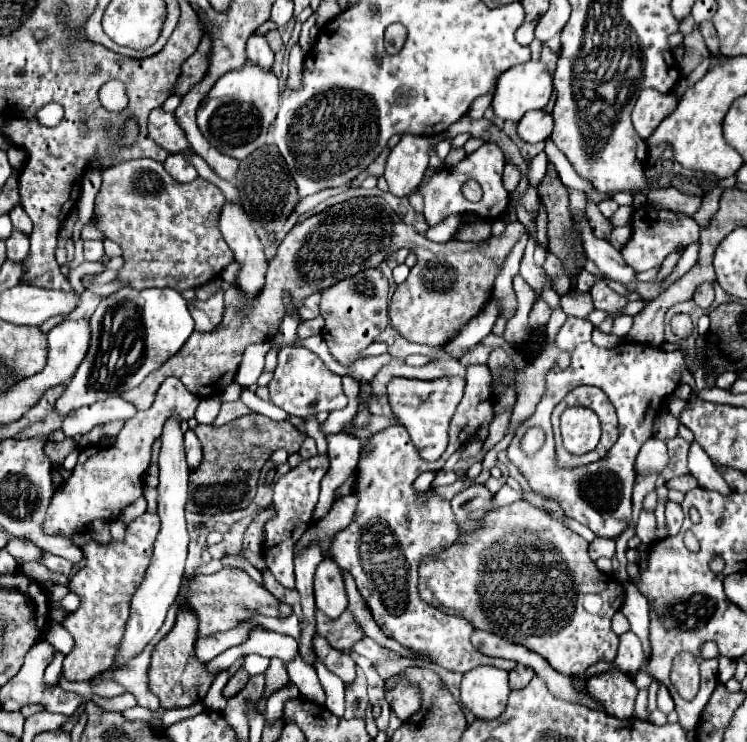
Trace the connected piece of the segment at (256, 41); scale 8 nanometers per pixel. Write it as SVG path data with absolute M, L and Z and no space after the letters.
M251 35L247 41L247 59L261 69L271 69L273 65L273 51L269 49L263 35Z

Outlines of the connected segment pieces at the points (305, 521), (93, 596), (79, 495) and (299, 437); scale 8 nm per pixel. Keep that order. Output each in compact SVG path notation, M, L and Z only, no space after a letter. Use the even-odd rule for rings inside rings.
M315 455L311 459L301 461L295 469L291 469L287 475L283 475L273 489L273 507L275 517L265 523L265 561L269 571L275 575L275 579L283 585L293 589L293 545L303 535L303 531L309 527L311 513L319 499L319 483L323 475L327 473L330 461L327 455Z
M145 513L127 525L127 537L119 543L99 545L89 541L81 547L87 565L79 569L71 581L69 591L81 601L79 609L63 619L63 627L75 639L75 645L63 661L63 675L67 681L91 681L97 673L103 673L113 665L113 647L121 639L125 619L129 617L129 595L137 589L145 575L145 567L153 555L153 541L159 531L159 515Z
M167 377L149 409L139 411L133 419L125 421L121 433L117 435L117 441L109 447L103 445L91 445L81 449L77 465L67 479L65 487L59 487L51 499L51 511L47 511L45 519L45 533L49 535L67 535L87 531L89 523L95 519L115 519L121 515L121 511L131 505L137 497L143 495L143 477L145 469L149 467L149 455L151 445L155 439L159 439L163 431L165 419L175 413L181 421L191 419L195 415L195 409L199 405L199 397L187 391L185 385L177 377Z
M257 413L233 419L221 427L197 425L195 434L202 445L203 459L189 475L189 499L185 509L209 515L245 509L255 497L259 473L271 453L277 449L297 453L305 439L305 433L297 431L289 421L273 421Z

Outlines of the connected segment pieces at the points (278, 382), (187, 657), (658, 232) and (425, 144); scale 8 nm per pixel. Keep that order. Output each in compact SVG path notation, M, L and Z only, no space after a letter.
M305 347L279 349L277 367L269 383L269 393L271 393L271 401L277 407L303 419L319 411L333 411L333 409L345 407L345 393L341 389L341 377L331 373L325 367L325 363L319 359L319 355L315 355L313 351Z
M177 615L173 631L161 639L151 655L151 665L149 665L149 691L155 693L161 701L161 707L171 709L171 707L189 707L197 701L203 701L207 695L207 689L211 687L215 675L205 671L205 665L199 663L193 657L193 645L195 645L195 631L197 631L197 619L193 615Z
M649 205L641 207L633 215L633 235L627 241L627 245L621 249L623 259L635 269L635 271L647 271L653 267L659 267L663 259L673 253L677 247L687 247L689 243L699 239L699 225L693 221L693 217L671 213L671 211L659 211Z
M407 133L391 149L387 167L385 167L385 179L393 195L407 197L417 189L429 165L431 143L433 143L431 137Z

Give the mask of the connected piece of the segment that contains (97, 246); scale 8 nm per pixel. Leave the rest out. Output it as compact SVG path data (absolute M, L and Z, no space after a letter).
M85 241L83 253L85 253L85 261L101 261L101 255L103 255L101 241Z

